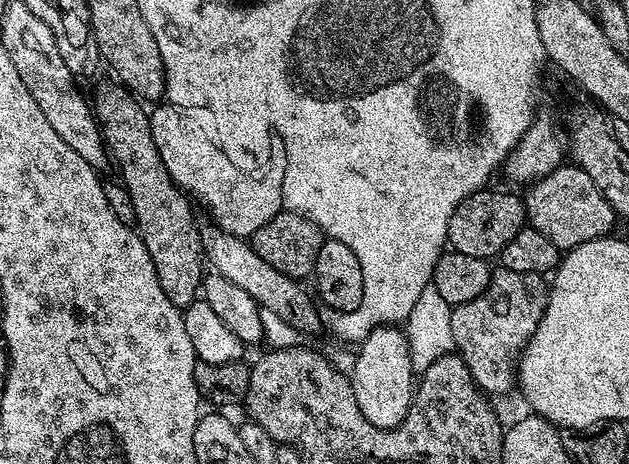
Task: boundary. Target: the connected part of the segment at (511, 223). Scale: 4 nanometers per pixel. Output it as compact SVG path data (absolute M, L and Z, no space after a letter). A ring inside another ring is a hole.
M481 189L466 197L454 209L454 217L450 217L448 226L448 243L451 250L466 253L466 257L478 257L489 261L495 260L515 235L526 225L524 201L518 194L507 195L504 191Z

